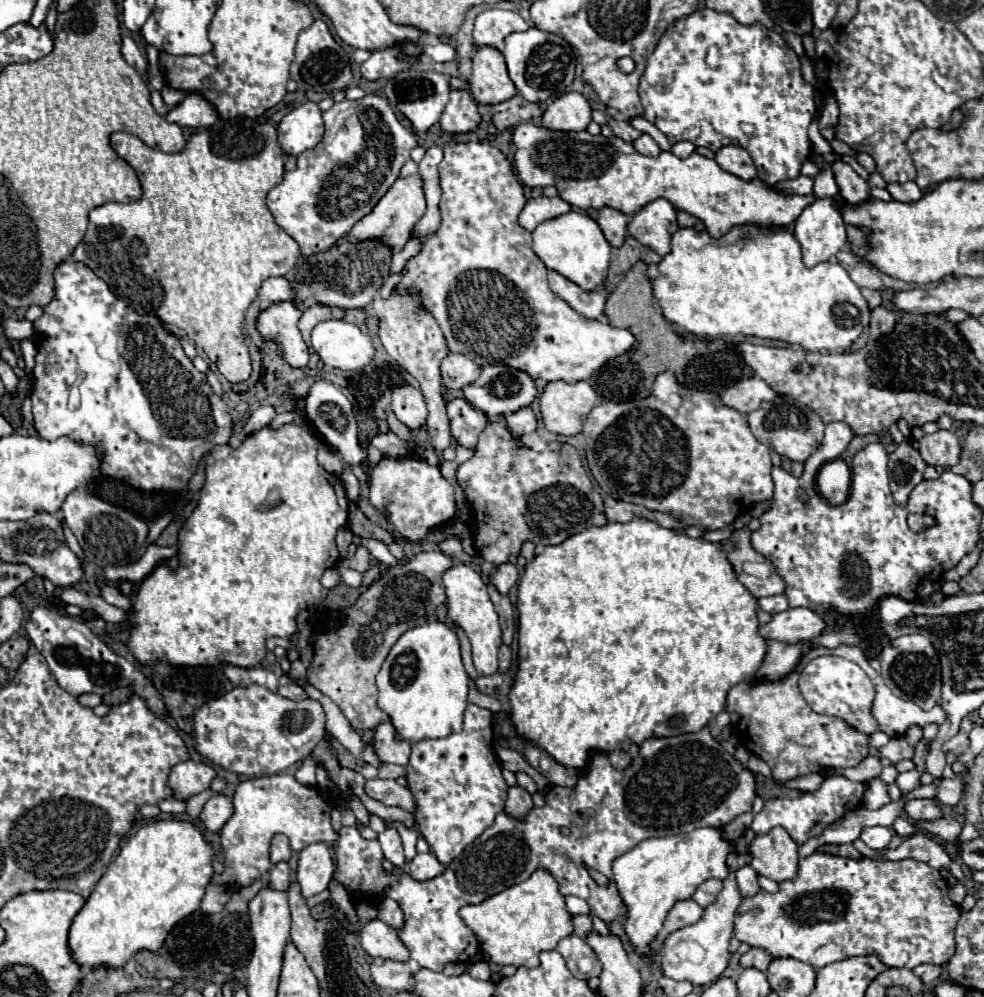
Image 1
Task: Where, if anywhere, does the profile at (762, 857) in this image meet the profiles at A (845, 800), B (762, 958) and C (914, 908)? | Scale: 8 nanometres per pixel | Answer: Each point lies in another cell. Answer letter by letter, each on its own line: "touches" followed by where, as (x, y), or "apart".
A: touches (785, 831)
B: apart
C: touches (794, 875)

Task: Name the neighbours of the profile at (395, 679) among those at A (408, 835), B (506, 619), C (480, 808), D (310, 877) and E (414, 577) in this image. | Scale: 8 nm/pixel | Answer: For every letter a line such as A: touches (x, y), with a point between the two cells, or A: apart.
A: apart
B: apart
C: touches (450, 733)
D: apart
E: touches (383, 662)

